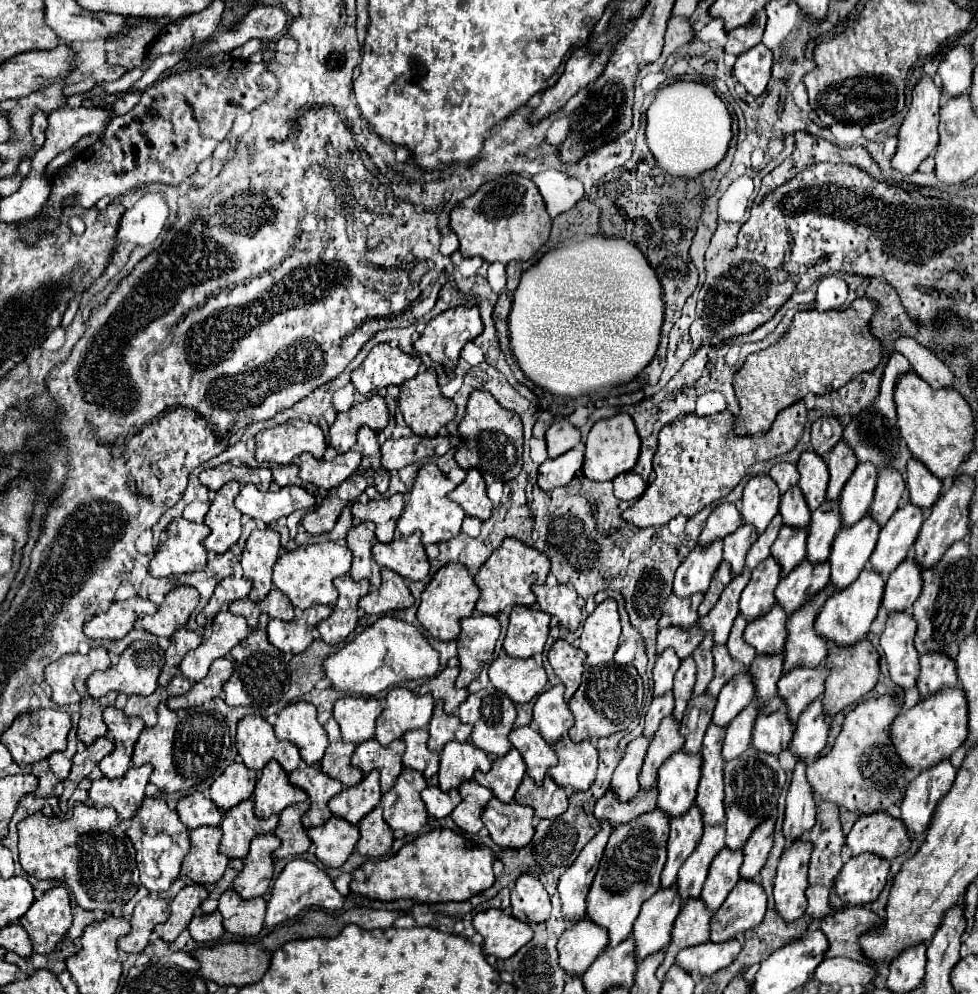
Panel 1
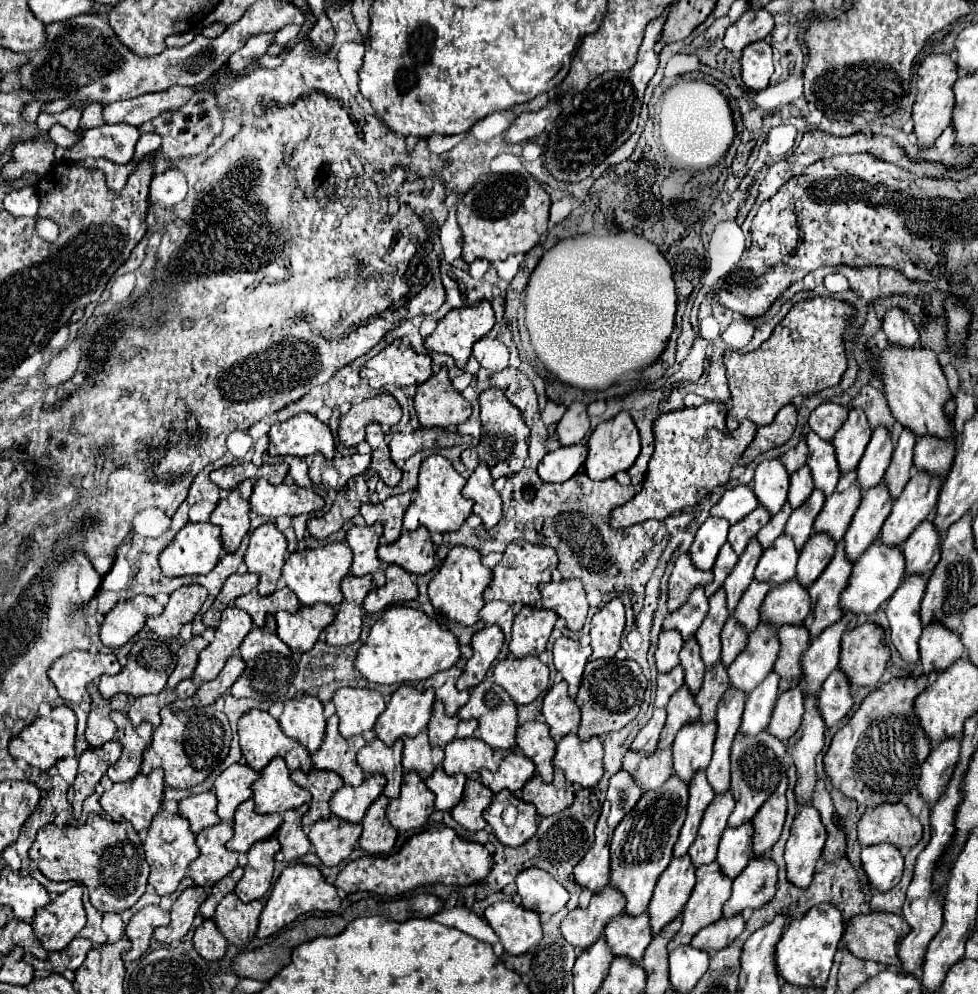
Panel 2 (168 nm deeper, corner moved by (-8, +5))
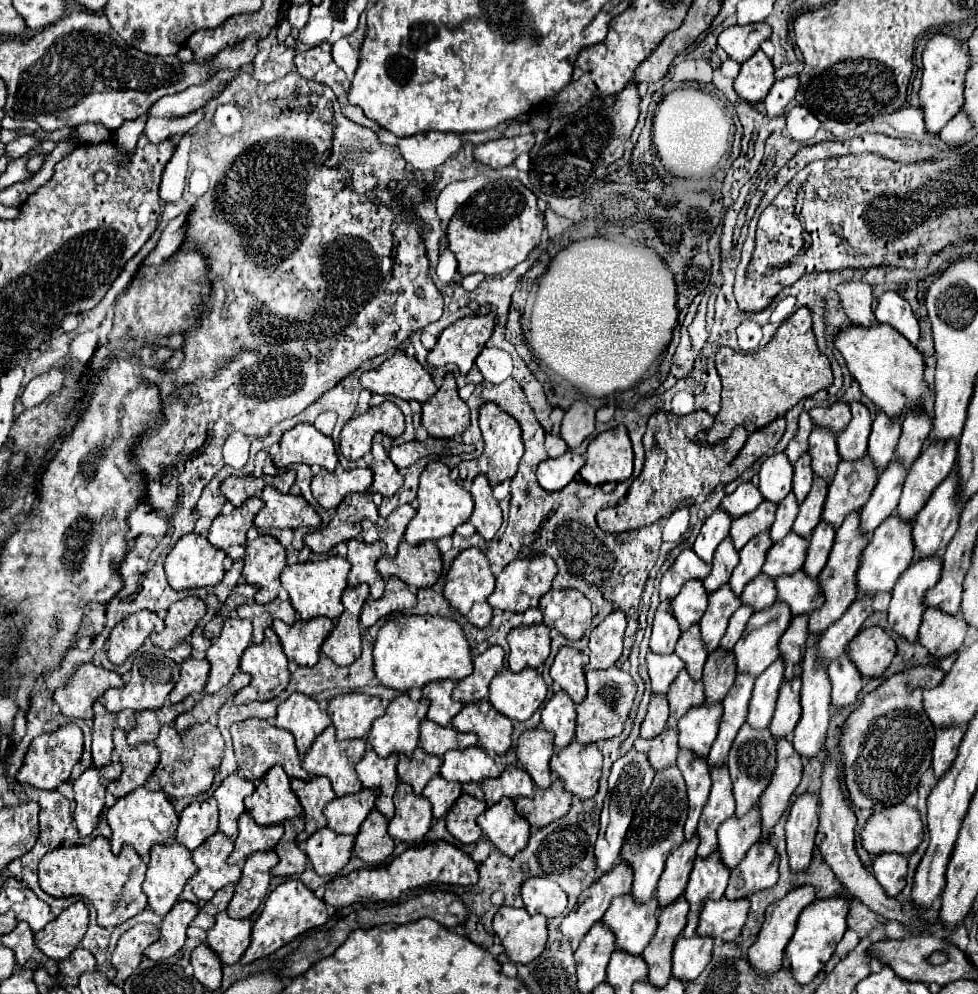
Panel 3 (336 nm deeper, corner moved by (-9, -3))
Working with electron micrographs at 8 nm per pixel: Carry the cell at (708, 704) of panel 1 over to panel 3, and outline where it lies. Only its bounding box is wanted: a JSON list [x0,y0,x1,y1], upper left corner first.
[704,648,736,704]

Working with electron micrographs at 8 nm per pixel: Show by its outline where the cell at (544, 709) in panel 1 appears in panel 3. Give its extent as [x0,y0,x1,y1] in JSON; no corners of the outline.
[542,690,576,748]

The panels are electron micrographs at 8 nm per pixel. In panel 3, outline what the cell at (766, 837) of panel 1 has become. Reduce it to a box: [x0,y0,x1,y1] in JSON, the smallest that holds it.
[760,738,802,838]

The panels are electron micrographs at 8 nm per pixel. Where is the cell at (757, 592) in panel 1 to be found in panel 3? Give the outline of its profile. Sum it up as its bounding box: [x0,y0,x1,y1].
[762,532,808,578]

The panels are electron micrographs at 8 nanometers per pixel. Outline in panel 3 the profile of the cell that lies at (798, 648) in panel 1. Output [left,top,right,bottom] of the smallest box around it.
[810,510,868,632]

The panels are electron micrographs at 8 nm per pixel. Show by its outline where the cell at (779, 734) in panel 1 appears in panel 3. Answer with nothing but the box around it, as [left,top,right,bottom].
[770,680,802,738]

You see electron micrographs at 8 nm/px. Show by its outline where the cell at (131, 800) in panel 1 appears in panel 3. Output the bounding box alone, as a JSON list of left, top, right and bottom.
[106,786,178,856]

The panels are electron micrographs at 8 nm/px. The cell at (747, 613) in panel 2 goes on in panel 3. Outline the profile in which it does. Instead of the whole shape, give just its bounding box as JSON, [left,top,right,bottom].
[742,572,776,612]

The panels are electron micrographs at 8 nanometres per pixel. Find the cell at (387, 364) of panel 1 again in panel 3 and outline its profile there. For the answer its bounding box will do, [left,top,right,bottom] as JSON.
[360,352,438,402]

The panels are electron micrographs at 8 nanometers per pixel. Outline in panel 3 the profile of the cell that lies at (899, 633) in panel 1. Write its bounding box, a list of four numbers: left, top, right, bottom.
[888,558,942,642]

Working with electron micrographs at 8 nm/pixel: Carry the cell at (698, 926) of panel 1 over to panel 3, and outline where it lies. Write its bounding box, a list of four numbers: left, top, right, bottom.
[682,850,730,936]

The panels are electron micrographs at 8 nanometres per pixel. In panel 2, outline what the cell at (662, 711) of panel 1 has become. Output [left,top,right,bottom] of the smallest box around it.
[655,666,683,708]

